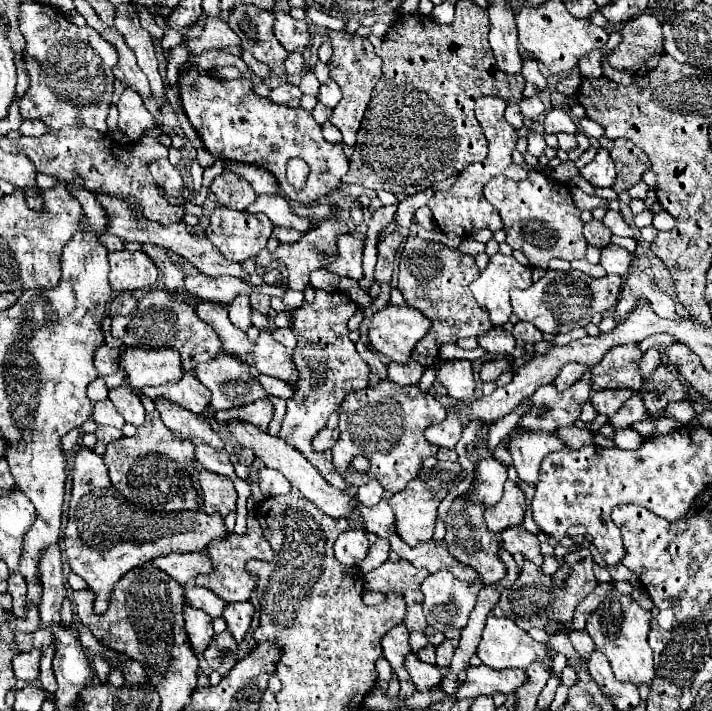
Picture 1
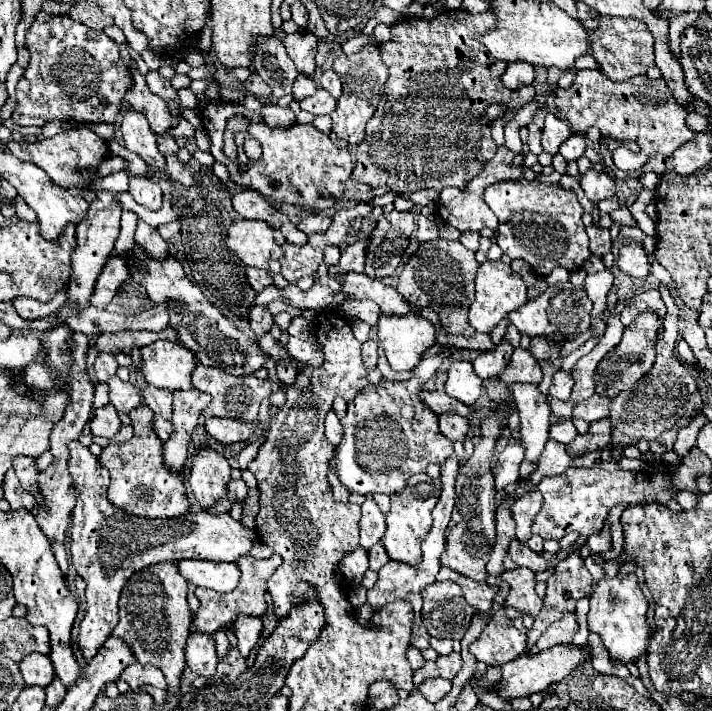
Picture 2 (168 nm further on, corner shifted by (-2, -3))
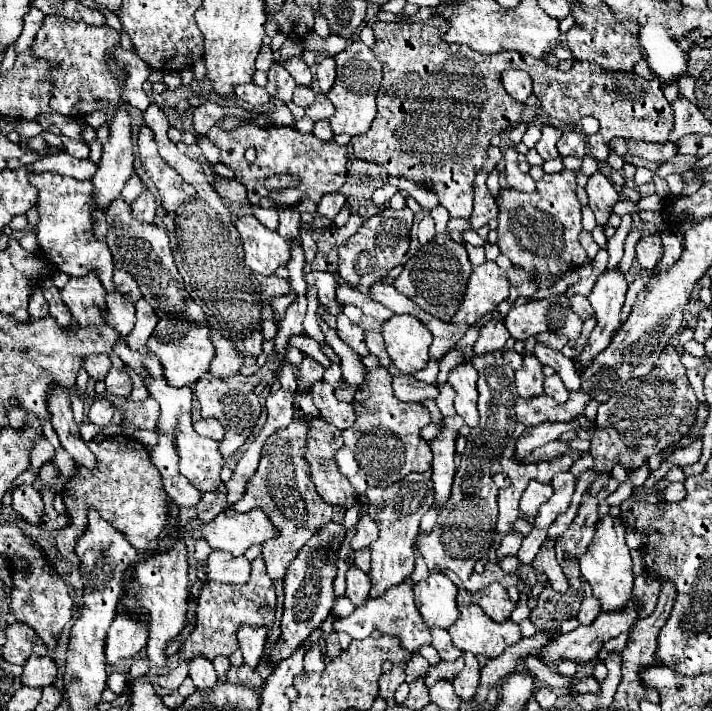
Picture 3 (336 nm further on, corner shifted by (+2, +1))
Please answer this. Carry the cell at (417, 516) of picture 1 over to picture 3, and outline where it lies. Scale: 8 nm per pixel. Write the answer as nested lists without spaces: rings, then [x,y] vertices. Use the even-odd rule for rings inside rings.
[[[408,473],[396,485],[390,485],[386,489],[380,489],[380,487],[368,489],[366,497],[370,499],[368,513],[380,527],[378,539],[370,545],[370,551],[372,551],[372,571],[370,571],[372,589],[370,589],[370,595],[378,597],[388,587],[402,583],[414,571],[412,545],[414,545],[414,537],[418,535],[420,517],[434,503],[434,491],[432,491],[430,479],[426,479],[422,473]]]

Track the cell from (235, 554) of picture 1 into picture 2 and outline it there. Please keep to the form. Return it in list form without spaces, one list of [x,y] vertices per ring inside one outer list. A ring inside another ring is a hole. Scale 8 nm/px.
[[[244,555],[238,561],[238,567],[242,571],[242,579],[240,579],[240,585],[232,593],[216,593],[216,591],[210,591],[210,589],[196,589],[196,595],[200,599],[200,607],[196,611],[194,625],[198,627],[198,631],[214,635],[218,629],[230,629],[230,625],[236,621],[238,615],[264,617],[266,609],[268,609],[266,599],[264,599],[266,581],[278,569],[280,563],[282,563],[282,557],[278,557],[278,555],[272,555],[270,559],[254,559],[250,555]]]

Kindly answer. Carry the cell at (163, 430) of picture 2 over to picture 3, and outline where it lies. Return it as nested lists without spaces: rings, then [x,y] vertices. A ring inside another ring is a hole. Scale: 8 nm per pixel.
[[[106,395],[114,405],[122,411],[124,423],[126,423],[126,435],[132,437],[136,429],[148,429],[148,431],[158,431],[158,419],[160,419],[160,409],[158,403],[148,397],[144,401],[128,401],[128,399],[118,399]]]

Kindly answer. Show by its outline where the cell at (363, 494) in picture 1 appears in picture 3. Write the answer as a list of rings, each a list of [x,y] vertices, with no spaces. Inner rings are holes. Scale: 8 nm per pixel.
[[[362,515],[356,525],[356,533],[350,541],[350,547],[354,551],[358,551],[362,547],[368,547],[376,537],[378,537],[378,525],[374,523],[374,519],[370,515]]]

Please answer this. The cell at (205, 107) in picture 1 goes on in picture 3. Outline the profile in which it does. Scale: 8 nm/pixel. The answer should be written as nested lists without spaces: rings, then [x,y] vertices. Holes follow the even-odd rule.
[[[216,123],[206,137],[220,149],[220,161],[234,171],[234,179],[246,185],[252,205],[258,205],[264,195],[272,195],[280,205],[296,205],[302,199],[312,199],[314,203],[318,203],[326,193],[338,191],[346,181],[346,147],[340,147],[334,141],[322,141],[314,133],[300,133],[294,127],[256,127],[248,123],[242,123],[232,131],[224,131],[222,125]],[[248,147],[256,149],[254,163],[248,163],[244,157]],[[270,173],[292,173],[300,177],[302,183],[296,189],[286,189],[286,197],[280,197],[280,193],[270,193],[264,187],[264,177],[268,177]]]

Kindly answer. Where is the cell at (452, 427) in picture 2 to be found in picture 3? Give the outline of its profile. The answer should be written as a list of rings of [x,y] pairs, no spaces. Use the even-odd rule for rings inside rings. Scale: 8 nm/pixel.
[[[448,383],[440,385],[440,395],[436,399],[436,405],[438,405],[438,409],[444,417],[454,417],[456,415],[452,401],[454,401],[454,389]]]

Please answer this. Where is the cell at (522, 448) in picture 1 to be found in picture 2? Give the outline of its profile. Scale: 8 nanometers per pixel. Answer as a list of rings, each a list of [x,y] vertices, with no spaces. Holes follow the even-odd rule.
[[[514,383],[512,393],[522,421],[520,445],[526,449],[528,461],[538,461],[548,441],[548,427],[550,427],[548,395],[540,393],[538,385],[532,383]]]

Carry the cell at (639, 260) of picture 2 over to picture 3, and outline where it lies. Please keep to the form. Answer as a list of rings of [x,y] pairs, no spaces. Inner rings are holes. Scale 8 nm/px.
[[[642,237],[636,243],[636,261],[640,263],[642,269],[652,271],[656,261],[660,259],[662,249],[660,249],[660,237]]]

